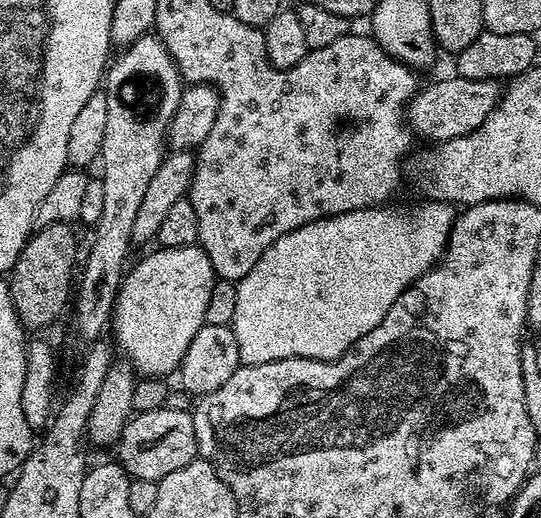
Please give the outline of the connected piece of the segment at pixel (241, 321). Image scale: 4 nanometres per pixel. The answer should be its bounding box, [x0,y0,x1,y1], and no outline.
[231,198,458,365]

